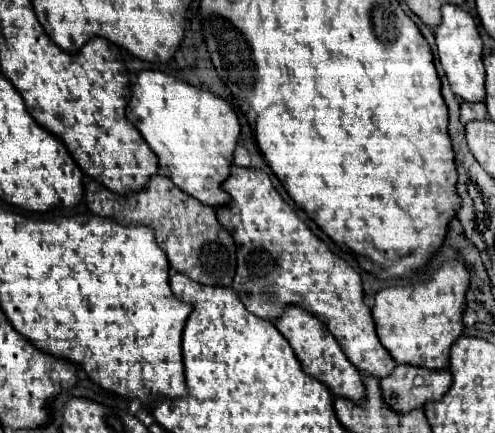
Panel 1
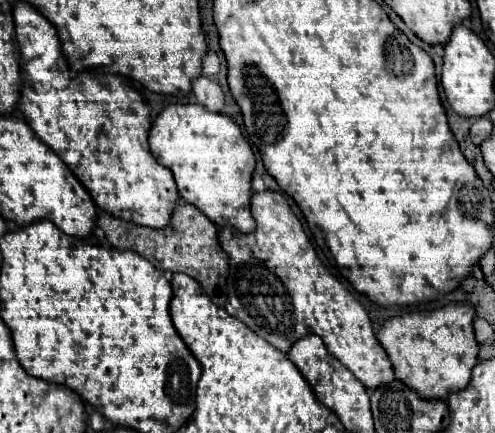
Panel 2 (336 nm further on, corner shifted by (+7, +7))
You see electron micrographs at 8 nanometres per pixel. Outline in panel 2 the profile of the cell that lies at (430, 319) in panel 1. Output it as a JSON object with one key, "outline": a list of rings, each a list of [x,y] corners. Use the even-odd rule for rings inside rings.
{"outline":[[[450,303],[434,311],[416,311],[416,313],[404,313],[404,315],[392,317],[384,321],[376,337],[394,365],[396,379],[400,379],[410,389],[416,389],[420,397],[444,397],[446,399],[448,393],[456,389],[464,389],[464,385],[468,385],[472,365],[478,361],[478,343],[474,339],[472,319],[474,319],[474,307],[470,303]]]}

